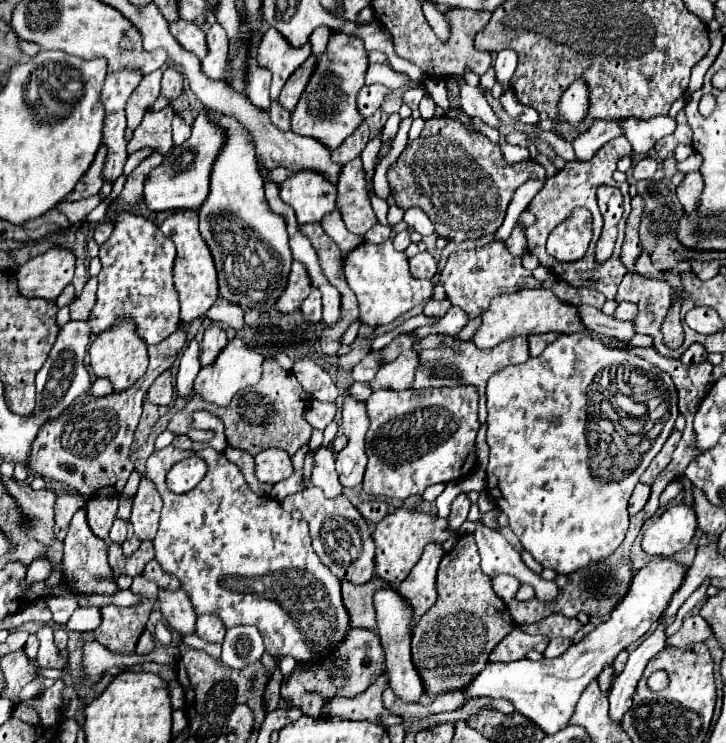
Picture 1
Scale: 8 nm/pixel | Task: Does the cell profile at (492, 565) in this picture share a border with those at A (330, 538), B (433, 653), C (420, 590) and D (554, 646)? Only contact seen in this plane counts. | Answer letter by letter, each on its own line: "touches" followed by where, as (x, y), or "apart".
A: apart
B: touches (478, 553)
C: apart
D: apart

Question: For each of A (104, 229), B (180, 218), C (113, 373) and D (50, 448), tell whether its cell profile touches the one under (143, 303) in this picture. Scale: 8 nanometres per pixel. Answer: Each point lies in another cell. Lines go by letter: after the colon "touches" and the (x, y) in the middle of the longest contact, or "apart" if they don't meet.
A: touches (111, 233)
B: touches (173, 271)
C: touches (134, 323)
D: touches (165, 337)

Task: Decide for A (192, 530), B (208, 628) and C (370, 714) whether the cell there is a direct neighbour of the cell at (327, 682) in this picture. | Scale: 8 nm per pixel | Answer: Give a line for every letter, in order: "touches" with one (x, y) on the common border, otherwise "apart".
A: touches (331, 653)
B: apart
C: touches (349, 697)

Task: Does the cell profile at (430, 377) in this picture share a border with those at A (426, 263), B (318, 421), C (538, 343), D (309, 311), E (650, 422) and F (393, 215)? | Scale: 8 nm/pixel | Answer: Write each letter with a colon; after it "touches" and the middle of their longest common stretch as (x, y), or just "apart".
A: apart
B: apart
C: touches (528, 346)
D: apart
E: touches (489, 379)
F: apart

